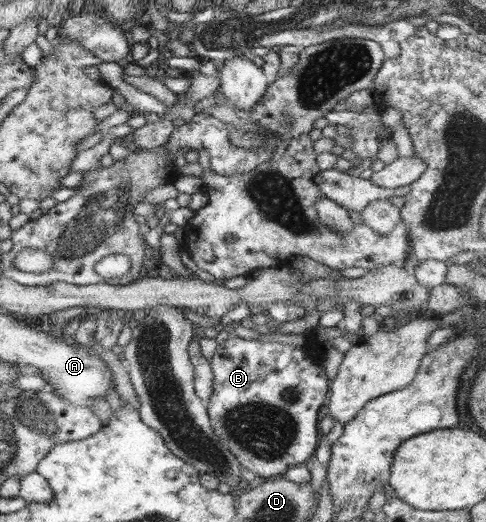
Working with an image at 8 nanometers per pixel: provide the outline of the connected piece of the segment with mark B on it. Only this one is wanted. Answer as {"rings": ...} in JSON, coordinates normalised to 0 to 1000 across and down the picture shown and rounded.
{"rings":[[[644,634],[630,636],[628,659],[621,665],[607,661],[582,661],[578,657],[537,655],[531,649],[516,649],[510,653],[506,648],[490,646],[481,640],[473,642],[467,653],[459,659],[451,659],[447,672],[434,692],[434,711],[438,713],[438,749],[428,774],[428,793],[432,799],[432,816],[447,831],[449,843],[465,856],[496,889],[496,895],[521,902],[527,912],[545,914],[547,920],[566,914],[578,914],[597,895],[605,891],[628,889],[654,856],[656,849],[656,822],[652,822],[652,808],[658,807],[656,784],[669,764],[673,764],[673,749],[677,749],[677,724],[665,707],[665,690],[660,690],[660,669],[667,667],[667,657],[658,657]]]}

